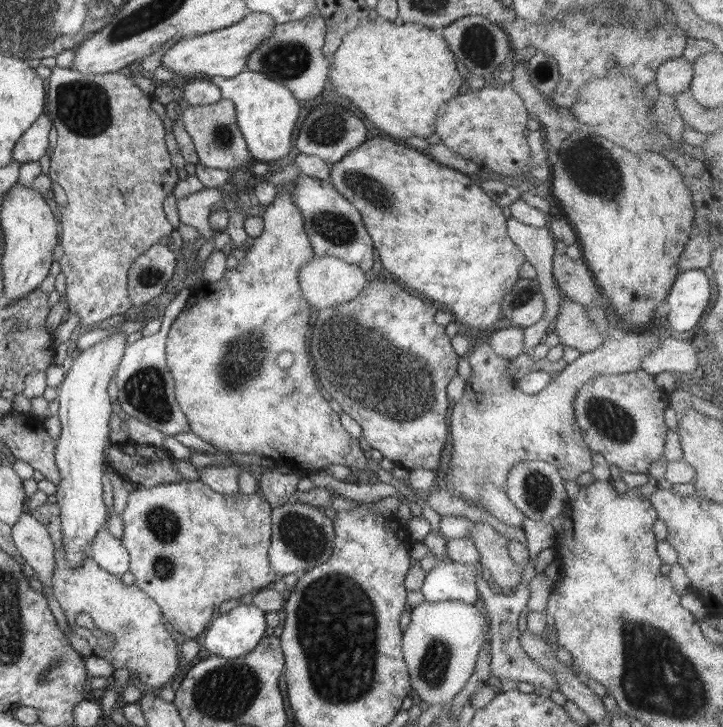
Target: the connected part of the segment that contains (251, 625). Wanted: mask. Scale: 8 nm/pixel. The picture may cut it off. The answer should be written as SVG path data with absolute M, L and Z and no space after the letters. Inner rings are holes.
M251 603L239 604L227 613L214 615L211 624L202 634L201 643L204 646L203 650L207 651L209 655L234 659L251 652L266 634L264 612Z

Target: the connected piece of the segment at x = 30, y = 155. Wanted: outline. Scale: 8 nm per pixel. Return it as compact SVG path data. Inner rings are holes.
M46 114L39 115L17 139L11 151L12 160L21 165L25 162L37 162L47 150L47 132L51 130L51 126Z

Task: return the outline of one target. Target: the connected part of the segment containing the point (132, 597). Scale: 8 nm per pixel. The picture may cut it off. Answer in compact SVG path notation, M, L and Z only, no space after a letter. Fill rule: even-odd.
M45 503L29 512L30 516L42 524L49 533L53 549L53 575L50 579L51 593L59 603L63 616L72 632L87 640L92 654L106 660L114 670L127 668L133 678L142 682L148 689L158 690L170 683L171 676L177 668L179 646L169 634L169 628L157 603L147 597L134 584L125 586L119 576L108 574L89 556L81 558L79 568L71 570L65 562L63 540L61 538L61 522L56 504ZM79 614L87 614L93 620L93 626L100 633L113 636L111 649L104 649L97 644L97 638L89 629L78 626L75 618Z

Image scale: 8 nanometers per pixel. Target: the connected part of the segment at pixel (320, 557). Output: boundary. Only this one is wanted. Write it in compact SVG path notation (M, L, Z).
M291 500L270 510L267 560L277 577L301 573L317 564L323 564L331 556L334 538L329 518L325 518L315 508Z

